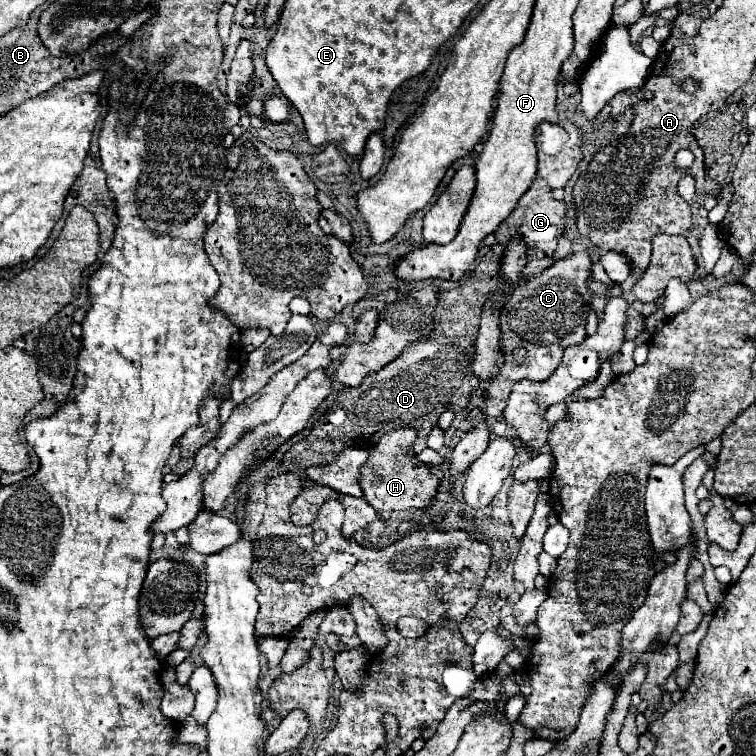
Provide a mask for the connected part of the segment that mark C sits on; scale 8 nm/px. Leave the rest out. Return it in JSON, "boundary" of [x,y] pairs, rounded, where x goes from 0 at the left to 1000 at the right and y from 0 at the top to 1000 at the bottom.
{"boundary":[[[776,331],[755,336],[745,344],[737,344],[718,362],[700,368],[679,386],[668,407],[663,410],[663,437],[665,437],[665,466],[668,479],[663,492],[644,511],[642,548],[665,550],[676,511],[684,503],[700,500],[718,505],[724,503],[742,479],[745,463],[774,450],[774,423],[779,402],[779,360],[782,360],[782,336]]]}

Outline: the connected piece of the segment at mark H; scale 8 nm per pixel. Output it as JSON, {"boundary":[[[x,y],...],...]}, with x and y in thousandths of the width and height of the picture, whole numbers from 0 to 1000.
{"boundary":[[[528,566],[520,569],[488,593],[488,608],[478,616],[478,646],[480,659],[499,675],[541,675],[541,672],[562,672],[573,659],[581,632],[570,627],[570,622],[552,608],[546,598],[546,585],[552,582],[549,566]]]}

